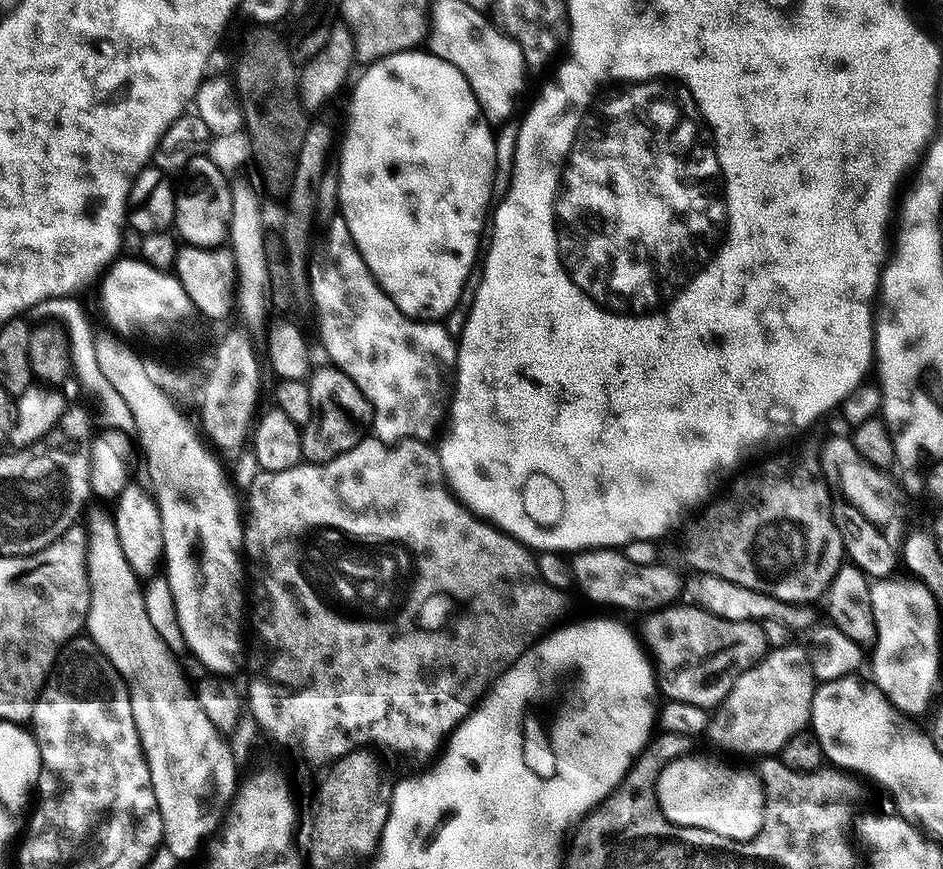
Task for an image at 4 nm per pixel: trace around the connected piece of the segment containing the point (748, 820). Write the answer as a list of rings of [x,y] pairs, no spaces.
[[[679,756],[662,770],[656,783],[656,797],[665,820],[687,828],[711,830],[722,838],[749,840],[762,830],[764,786],[755,771],[727,768],[704,756]]]

